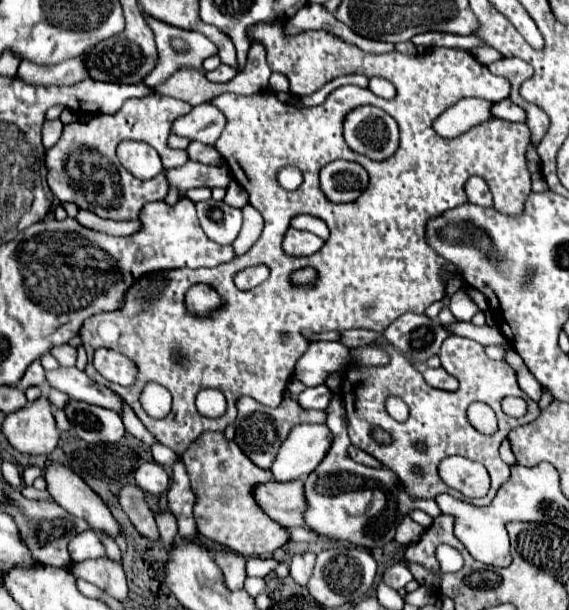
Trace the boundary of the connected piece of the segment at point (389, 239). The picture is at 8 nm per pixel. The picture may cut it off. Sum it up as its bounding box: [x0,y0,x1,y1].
[79,20,532,456]

